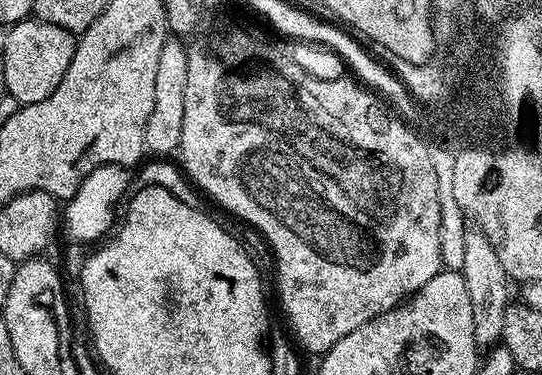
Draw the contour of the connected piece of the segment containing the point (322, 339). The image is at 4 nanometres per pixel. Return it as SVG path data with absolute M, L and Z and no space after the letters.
M222 25L210 33L199 45L190 45L187 55L187 87L184 90L184 125L177 152L182 155L181 168L187 178L205 196L210 196L218 205L247 221L262 232L264 240L274 252L278 264L278 297L286 312L286 321L293 340L303 350L321 355L329 351L344 335L356 331L364 323L376 319L381 313L401 305L428 279L443 272L442 265L442 197L438 194L438 173L430 158L430 149L409 129L402 117L395 115L370 89L357 80L321 81L297 66L291 54L281 53L274 45L253 37L246 29L229 29Z

